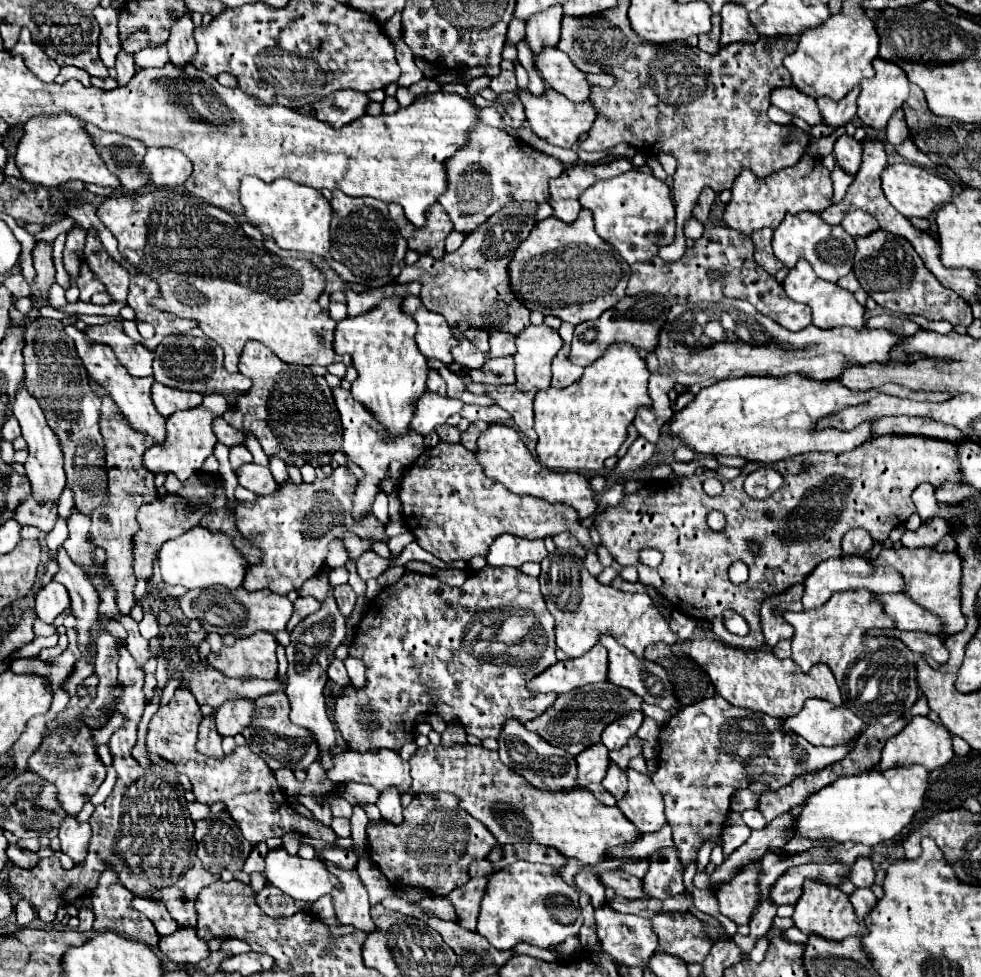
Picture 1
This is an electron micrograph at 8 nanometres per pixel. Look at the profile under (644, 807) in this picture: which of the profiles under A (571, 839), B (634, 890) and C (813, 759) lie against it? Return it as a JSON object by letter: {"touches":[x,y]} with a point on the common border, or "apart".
{"A":{"touches":[627,819]},"B":"apart","C":{"touches":[662,797]}}

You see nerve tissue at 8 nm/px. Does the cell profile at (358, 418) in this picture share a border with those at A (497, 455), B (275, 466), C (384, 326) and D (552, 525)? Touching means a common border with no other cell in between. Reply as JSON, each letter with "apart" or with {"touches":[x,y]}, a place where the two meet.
{"A":"apart","B":"apart","C":{"touches":[376,421]},"D":{"touches":[417,455]}}

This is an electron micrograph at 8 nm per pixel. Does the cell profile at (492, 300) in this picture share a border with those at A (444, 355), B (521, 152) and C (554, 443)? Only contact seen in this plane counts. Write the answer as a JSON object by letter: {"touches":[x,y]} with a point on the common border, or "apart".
{"A":{"touches":[436,313]},"B":{"touches":[500,210]},"C":"apart"}

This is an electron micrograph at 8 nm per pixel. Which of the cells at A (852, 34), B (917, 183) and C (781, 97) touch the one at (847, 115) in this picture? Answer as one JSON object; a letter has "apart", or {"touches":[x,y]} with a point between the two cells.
{"A":{"touches":[841,99]},"B":"apart","C":{"touches":[819,111]}}

